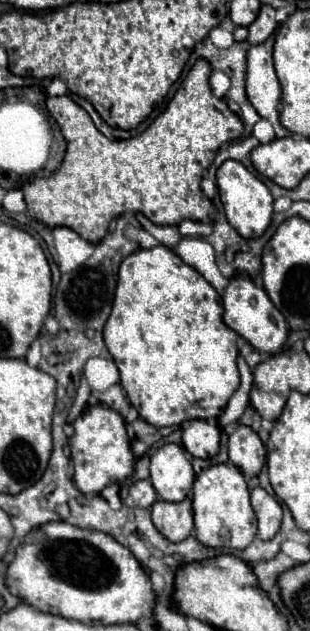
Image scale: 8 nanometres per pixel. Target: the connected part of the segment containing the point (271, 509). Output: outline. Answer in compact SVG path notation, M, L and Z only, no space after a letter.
M257 486L251 492L251 506L253 506L253 510L257 514L257 522L259 522L257 536L261 540L271 540L281 526L281 516L283 516L281 504L277 502L277 498L273 498L261 486Z

